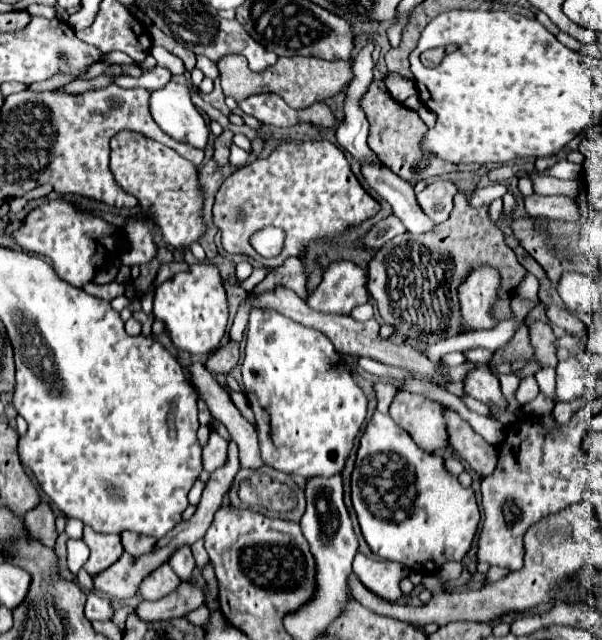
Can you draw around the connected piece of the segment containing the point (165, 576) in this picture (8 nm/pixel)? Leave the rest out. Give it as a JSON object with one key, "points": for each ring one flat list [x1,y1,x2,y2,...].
{"points":[[163,563,151,575,147,575,145,581,141,581,139,593,147,601,157,601,157,599,163,599,165,595,173,593,177,589,179,581,181,579,175,575,175,571,169,567,169,563]]}

